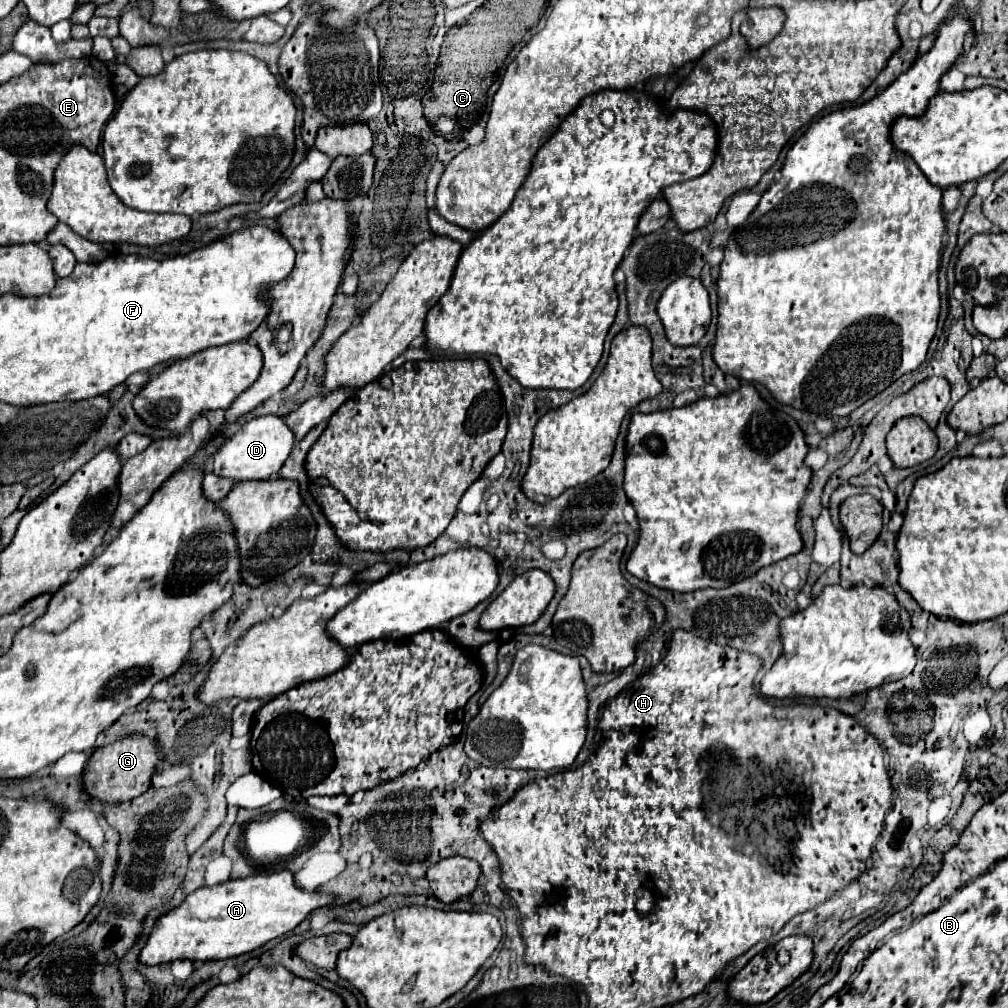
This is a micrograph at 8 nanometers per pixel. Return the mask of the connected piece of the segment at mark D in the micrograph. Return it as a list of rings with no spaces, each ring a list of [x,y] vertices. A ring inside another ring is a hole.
[[[262,415],[248,423],[242,423],[230,437],[226,437],[224,445],[214,455],[214,473],[232,477],[234,481],[246,481],[246,479],[270,479],[272,475],[278,475],[286,459],[290,457],[290,451],[294,447],[294,433],[284,423],[284,417],[280,415]]]

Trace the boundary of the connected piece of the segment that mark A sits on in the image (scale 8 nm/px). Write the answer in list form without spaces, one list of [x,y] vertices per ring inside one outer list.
[[[290,869],[264,871],[246,879],[230,879],[214,887],[200,887],[190,893],[180,907],[158,919],[140,953],[140,961],[158,965],[176,959],[212,961],[238,957],[294,931],[312,911],[332,905],[334,901],[336,895],[322,891],[306,893],[300,889]]]

